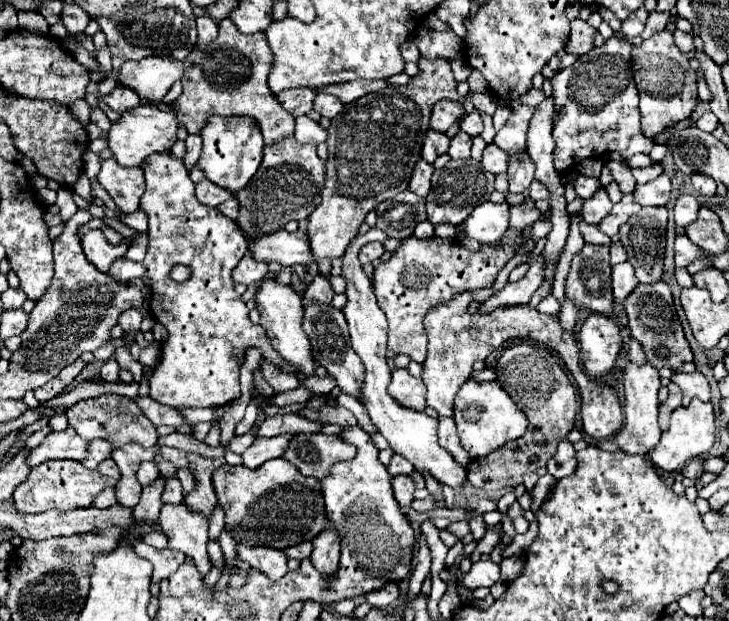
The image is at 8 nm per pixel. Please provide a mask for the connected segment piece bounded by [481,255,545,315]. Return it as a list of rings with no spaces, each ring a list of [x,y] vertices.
[[[539,255],[537,259],[531,261],[527,275],[523,279],[519,279],[517,283],[507,283],[503,287],[503,291],[499,291],[489,301],[485,301],[485,305],[481,307],[481,313],[487,315],[487,313],[495,311],[497,307],[529,303],[533,293],[539,289],[539,285],[543,281],[543,271],[545,271],[545,259],[541,259],[541,255]]]

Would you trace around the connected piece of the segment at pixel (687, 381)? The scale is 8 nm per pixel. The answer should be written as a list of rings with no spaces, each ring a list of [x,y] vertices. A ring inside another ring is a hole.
[[[693,371],[693,373],[677,373],[671,377],[673,383],[679,385],[681,393],[683,393],[683,405],[689,405],[693,397],[701,399],[701,401],[709,401],[711,393],[709,393],[709,383],[705,379],[703,373]]]

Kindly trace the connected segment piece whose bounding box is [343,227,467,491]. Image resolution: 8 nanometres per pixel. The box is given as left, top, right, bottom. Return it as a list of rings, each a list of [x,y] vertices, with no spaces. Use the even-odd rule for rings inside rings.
[[[373,227],[373,229],[367,231],[367,235],[357,235],[351,241],[349,251],[343,255],[343,277],[347,281],[347,291],[345,291],[347,305],[343,307],[343,313],[345,313],[347,323],[349,323],[353,349],[361,357],[363,367],[365,367],[365,383],[361,385],[361,401],[363,401],[363,405],[369,411],[371,423],[389,441],[389,445],[393,447],[393,451],[397,455],[403,455],[407,461],[411,461],[415,471],[429,471],[439,483],[449,485],[455,491],[461,491],[463,483],[467,479],[467,471],[465,471],[465,467],[455,463],[453,457],[437,443],[437,421],[431,419],[429,415],[421,413],[421,411],[413,411],[413,409],[401,407],[387,393],[387,385],[391,381],[391,371],[389,371],[387,361],[385,361],[387,319],[385,319],[385,313],[377,305],[371,279],[365,275],[365,271],[363,271],[359,259],[357,259],[359,249],[365,243],[371,243],[371,241],[387,241],[387,235],[381,229]]]

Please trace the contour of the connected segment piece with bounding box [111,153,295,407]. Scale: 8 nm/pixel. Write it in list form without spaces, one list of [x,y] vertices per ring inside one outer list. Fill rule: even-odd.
[[[159,153],[151,155],[145,165],[145,179],[147,179],[147,191],[141,197],[141,209],[149,217],[149,251],[145,255],[145,261],[135,263],[127,259],[117,259],[111,265],[111,275],[119,281],[129,281],[135,277],[149,277],[153,293],[150,300],[151,315],[155,321],[163,323],[169,331],[167,341],[163,343],[163,357],[161,363],[155,367],[149,389],[151,397],[163,405],[169,407],[221,407],[227,403],[233,403],[239,399],[239,367],[235,351],[247,351],[249,347],[261,349],[263,361],[273,363],[283,373],[295,373],[295,367],[289,367],[281,355],[273,349],[271,341],[265,335],[265,329],[261,325],[253,325],[247,315],[247,305],[241,295],[233,289],[233,277],[231,271],[237,267],[241,257],[247,253],[247,241],[241,235],[241,229],[237,223],[225,215],[221,215],[215,207],[207,207],[197,201],[195,197],[195,183],[189,179],[189,173],[181,159],[175,159],[171,153]],[[175,263],[189,263],[193,269],[193,275],[185,283],[175,283],[169,277],[169,271]]]

